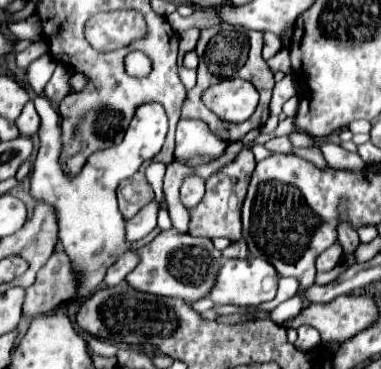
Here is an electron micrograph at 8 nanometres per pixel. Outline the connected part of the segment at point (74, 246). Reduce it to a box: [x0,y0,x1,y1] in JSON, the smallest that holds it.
[29,96,167,296]

